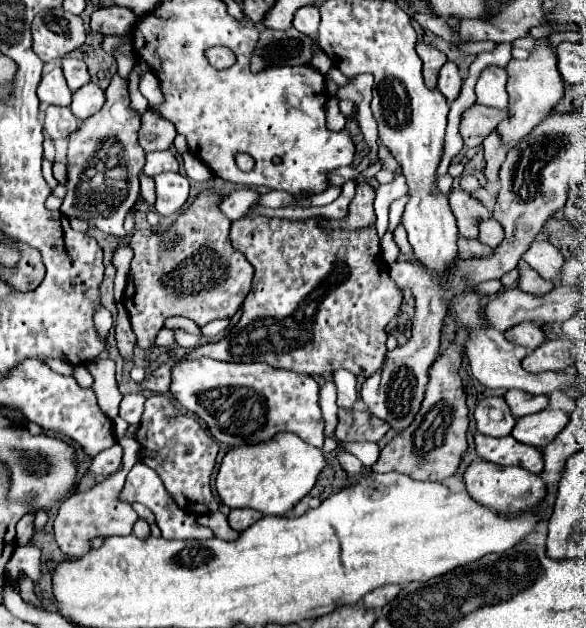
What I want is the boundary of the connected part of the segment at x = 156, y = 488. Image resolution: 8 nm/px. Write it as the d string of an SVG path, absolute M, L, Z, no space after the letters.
M137 463L133 467L133 471L127 475L127 481L125 481L125 487L123 487L123 501L127 501L127 503L139 501L139 503L147 505L153 511L153 515L155 515L155 523L163 531L161 533L163 539L181 539L181 541L187 541L187 539L209 539L209 537L213 537L213 533L207 527L203 527L203 525L199 525L195 521L195 515L191 515L191 513L187 513L187 511L183 511L183 509L177 507L175 499L165 489L165 485L159 479L159 475L155 471L151 471L149 467L145 467L143 463Z

